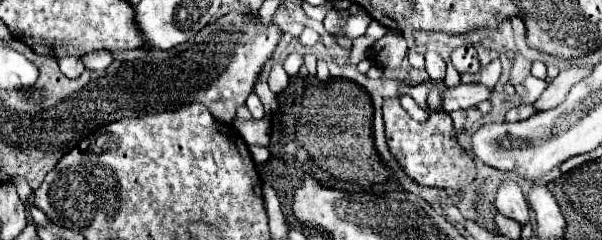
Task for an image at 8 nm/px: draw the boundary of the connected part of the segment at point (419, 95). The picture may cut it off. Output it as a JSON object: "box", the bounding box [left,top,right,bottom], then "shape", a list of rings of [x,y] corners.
{"box":[402,82,430,106],"shape":[[[426,82],[424,84],[418,84],[418,86],[408,86],[408,84],[402,84],[402,94],[410,94],[412,98],[414,98],[414,102],[418,104],[418,106],[426,106],[426,104],[422,104],[424,100],[426,100],[426,96],[428,96],[428,92],[430,92],[430,88],[426,88]]]}

